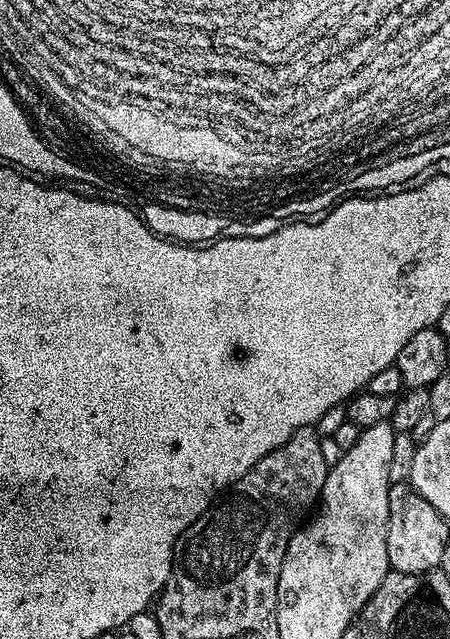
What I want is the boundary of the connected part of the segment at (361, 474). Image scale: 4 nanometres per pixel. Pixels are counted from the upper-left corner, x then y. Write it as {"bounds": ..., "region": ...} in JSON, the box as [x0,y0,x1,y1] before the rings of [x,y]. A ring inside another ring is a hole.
{"bounds":[318,424,397,515],"region":[[[388,424],[386,428],[380,429],[377,425],[369,429],[359,430],[356,442],[345,448],[342,459],[338,465],[328,470],[328,478],[321,489],[318,507],[321,509],[384,509],[384,513],[390,515],[387,506],[387,493],[390,486],[390,454],[394,452],[394,439],[397,432]]]}

